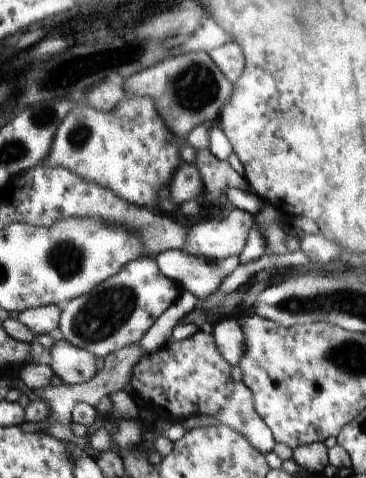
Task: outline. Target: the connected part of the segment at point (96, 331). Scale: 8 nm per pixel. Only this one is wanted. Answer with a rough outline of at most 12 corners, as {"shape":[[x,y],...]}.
{"shape":[[137,259],[64,304],[61,336],[103,362],[184,292]]}

